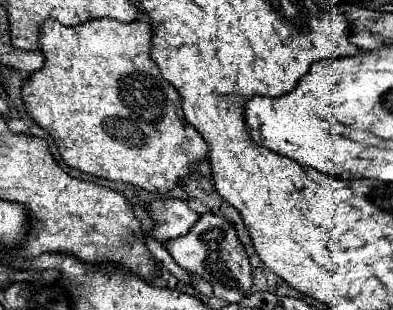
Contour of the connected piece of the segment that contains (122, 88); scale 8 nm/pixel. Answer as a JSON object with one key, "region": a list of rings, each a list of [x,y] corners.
{"region":[[[98,18],[68,28],[46,20],[38,34],[44,64],[22,82],[20,94],[28,116],[56,140],[60,156],[70,168],[164,194],[178,186],[190,164],[208,156],[208,146],[184,120],[178,90],[160,76],[160,68],[150,58],[150,40],[152,32],[146,22]]]}

